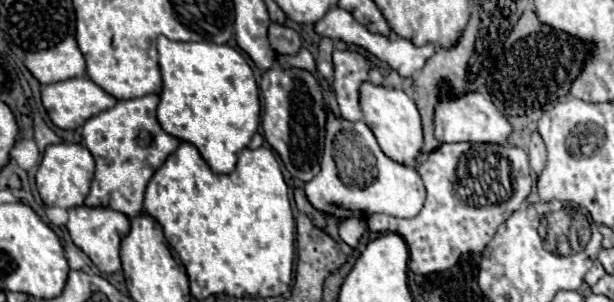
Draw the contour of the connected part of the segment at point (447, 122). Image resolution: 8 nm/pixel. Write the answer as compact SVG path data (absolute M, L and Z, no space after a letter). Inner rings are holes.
M442 84L440 102L436 106L436 138L438 142L488 142L506 144L512 134L512 124L498 112L498 108L482 94L466 94L460 100L450 100L448 86Z

